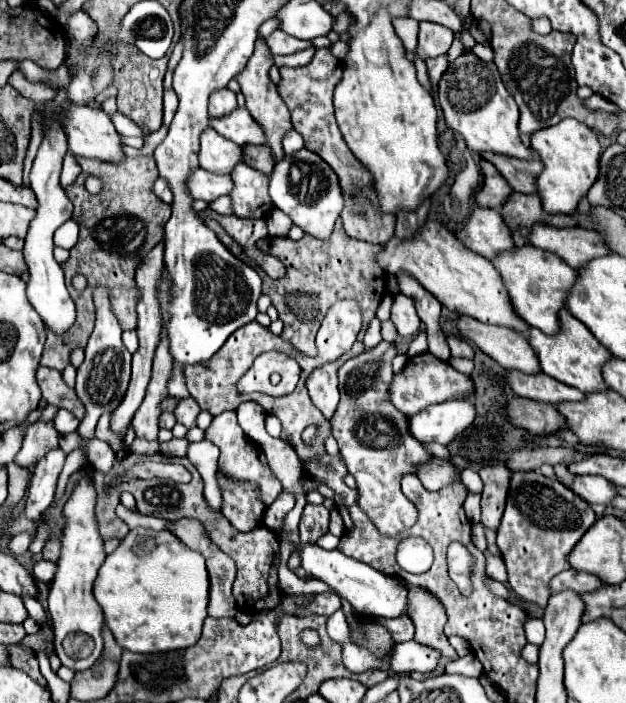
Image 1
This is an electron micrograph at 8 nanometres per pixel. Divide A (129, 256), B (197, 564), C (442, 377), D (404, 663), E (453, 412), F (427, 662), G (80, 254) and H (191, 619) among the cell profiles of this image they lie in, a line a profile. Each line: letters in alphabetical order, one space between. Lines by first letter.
A G
B H
C
D F
E

